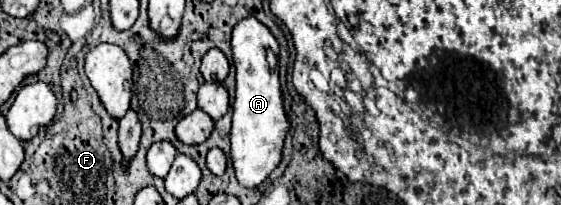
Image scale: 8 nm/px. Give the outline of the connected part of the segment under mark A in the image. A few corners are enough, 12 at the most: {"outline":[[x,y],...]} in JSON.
{"outline":[[254,16],[232,28],[230,158],[256,188],[290,128],[276,38]]}

